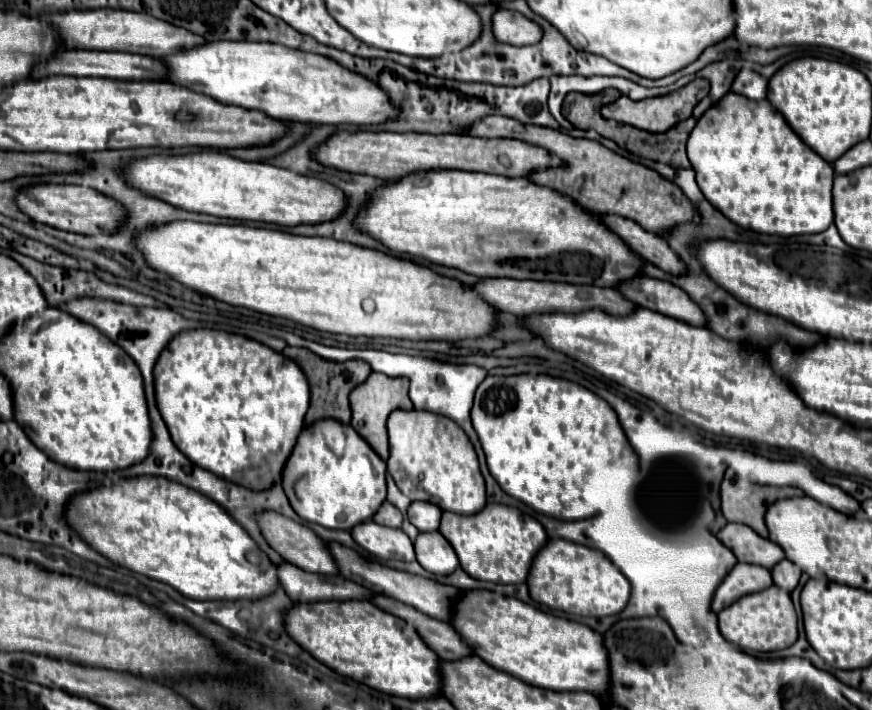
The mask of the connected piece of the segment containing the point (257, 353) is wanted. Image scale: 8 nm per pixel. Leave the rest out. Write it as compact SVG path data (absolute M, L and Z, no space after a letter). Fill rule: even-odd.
M212 329L184 331L174 337L158 357L154 387L162 419L168 431L172 431L176 447L190 461L250 491L268 491L282 483L284 465L304 429L304 417L310 407L310 385L292 359L244 335Z

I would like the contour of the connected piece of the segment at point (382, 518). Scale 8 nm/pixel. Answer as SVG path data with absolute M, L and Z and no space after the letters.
M384 503L384 505L376 511L374 521L376 521L378 525L386 525L386 527L400 529L400 527L402 527L402 513L400 513L392 503Z

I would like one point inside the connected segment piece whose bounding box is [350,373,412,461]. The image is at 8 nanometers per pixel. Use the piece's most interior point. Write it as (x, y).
(371, 404)

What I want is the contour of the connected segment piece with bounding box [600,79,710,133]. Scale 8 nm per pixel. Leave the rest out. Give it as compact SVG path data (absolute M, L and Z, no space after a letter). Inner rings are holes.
M694 79L686 87L682 87L680 91L674 91L674 93L664 95L664 97L632 101L632 99L622 95L614 103L604 105L600 113L602 113L604 119L614 119L618 123L628 123L632 127L638 127L638 129L644 129L644 131L650 131L650 133L664 133L670 127L674 127L676 123L688 119L692 115L692 109L708 95L708 91L710 91L710 83L706 79Z

